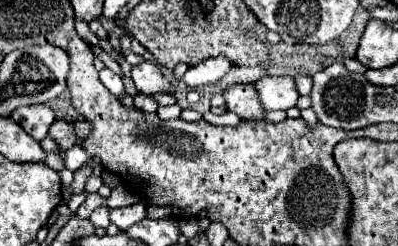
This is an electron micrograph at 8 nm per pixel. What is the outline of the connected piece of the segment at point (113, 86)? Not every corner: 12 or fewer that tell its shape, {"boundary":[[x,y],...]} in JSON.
{"boundary":[[109,67],[99,71],[101,81],[117,97],[125,93],[121,77]]}

